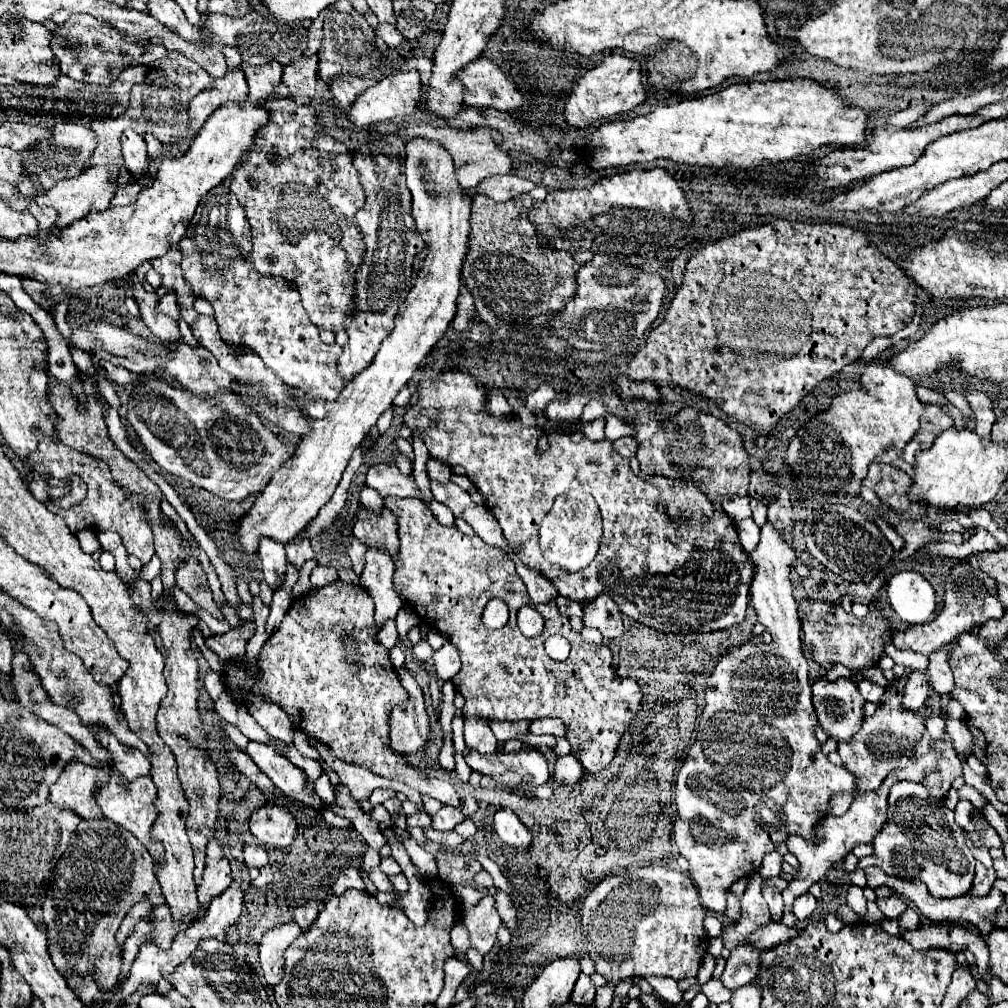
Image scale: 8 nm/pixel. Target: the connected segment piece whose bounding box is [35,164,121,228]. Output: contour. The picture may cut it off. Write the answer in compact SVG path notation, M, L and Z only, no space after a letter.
M113 164L113 166L91 166L87 170L83 170L79 176L75 178L69 178L69 180L59 180L49 192L45 192L43 196L39 196L35 202L39 206L51 206L57 210L57 222L55 222L55 228L63 228L63 226L69 226L71 222L75 220L81 220L85 218L87 214L91 212L103 212L109 208L111 204L111 198L117 190L117 186L121 186L119 182L115 182L115 176L117 176L119 168Z

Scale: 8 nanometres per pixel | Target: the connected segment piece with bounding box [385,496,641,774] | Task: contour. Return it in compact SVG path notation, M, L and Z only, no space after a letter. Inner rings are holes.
M387 496L385 506L391 508L399 518L399 552L395 554L395 576L393 584L399 594L399 598L413 608L413 612L421 618L425 626L435 626L441 634L445 634L461 654L461 670L453 676L453 684L459 694L465 698L463 716L481 716L488 721L511 720L535 720L539 716L559 716L567 726L567 740L571 744L571 752L575 758L581 760L585 774L597 774L601 772L611 758L615 756L619 738L629 728L635 712L639 710L641 692L639 686L627 678L621 680L615 670L611 668L611 650L603 644L587 644L581 640L581 634L575 634L569 628L569 620L557 612L555 602L549 604L533 604L527 596L523 580L515 572L515 564L501 554L497 546L485 544L477 534L465 536L459 532L459 528L453 526L441 526L431 510L419 500L419 498L395 498ZM489 598L501 598L509 606L509 622L507 626L499 630L487 630L481 624L481 612ZM523 604L531 604L535 610L539 610L545 618L545 630L541 636L525 638L519 634L517 628L517 610ZM551 634L561 634L571 644L571 656L565 662L551 660L545 654L545 640Z

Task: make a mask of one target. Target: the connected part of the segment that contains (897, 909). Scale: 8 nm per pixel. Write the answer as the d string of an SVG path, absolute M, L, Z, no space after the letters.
M897 896L881 898L881 900L877 898L877 906L885 914L885 918L899 918L907 910L907 904L901 898L897 898Z

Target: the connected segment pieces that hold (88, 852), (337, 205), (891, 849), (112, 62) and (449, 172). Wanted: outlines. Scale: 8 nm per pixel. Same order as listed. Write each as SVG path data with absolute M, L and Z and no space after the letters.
M107 818L81 820L77 830L71 834L71 846L67 846L67 854L59 858L49 878L49 890L41 906L49 936L49 954L59 972L63 976L91 972L99 986L103 986L105 990L113 988L119 980L123 964L123 950L115 942L115 934L129 908L141 900L147 900L153 906L165 904L165 898L159 890L159 882L155 878L155 864L149 852L143 850L143 846L131 832L123 830L121 826L115 826Z
M269 96L267 98L267 108L271 112L269 116L269 124L263 126L255 138L253 148L249 150L247 158L237 166L237 170L231 174L231 192L237 196L239 204L245 208L247 220L251 224L251 234L253 234L253 252L249 254L249 262L255 266L255 270L259 274L271 274L271 276L283 276L285 280L289 280L291 284L295 284L295 288L301 294L301 302L303 308L309 312L311 322L317 328L325 328L331 332L345 332L343 322L347 316L351 316L353 312L353 304L355 304L355 272L363 262L363 254L365 254L365 242L363 242L363 234L359 230L359 226L355 224L355 212L361 209L365 204L365 194L363 188L359 184L359 170L353 166L353 158L349 154L343 143L335 140L323 130L323 126L319 124L319 116L315 114L315 110L311 106L297 106L291 98L275 98Z
M901 780L893 784L889 792L887 822L873 840L873 854L861 858L859 866L863 868L877 866L889 876L923 882L927 884L929 892L935 898L957 898L961 894L967 894L973 882L973 874L975 874L975 858L967 846L963 830L955 824L953 810L949 810L941 798L931 798L931 794L927 794L927 788L923 784L917 784L911 780Z
M73 14L67 22L63 22L61 28L57 28L53 34L51 48L55 58L59 60L63 74L73 80L103 86L113 84L115 78L147 50L147 46L135 46L135 42L127 42L127 38L123 38L123 34L115 30L115 26L101 24L91 14Z
M413 138L407 142L405 168L407 188L413 196L413 218L429 254L395 316L393 332L383 340L371 366L359 372L341 390L339 398L329 404L329 412L323 420L311 418L311 432L301 436L293 458L273 474L249 514L243 518L239 540L245 554L257 552L261 536L269 536L283 544L289 542L317 516L319 508L335 492L353 450L365 440L379 416L393 406L397 392L411 380L421 360L433 350L457 312L461 266L469 250L471 234L471 196L459 186L451 154L447 154L439 142L427 142L425 138Z

